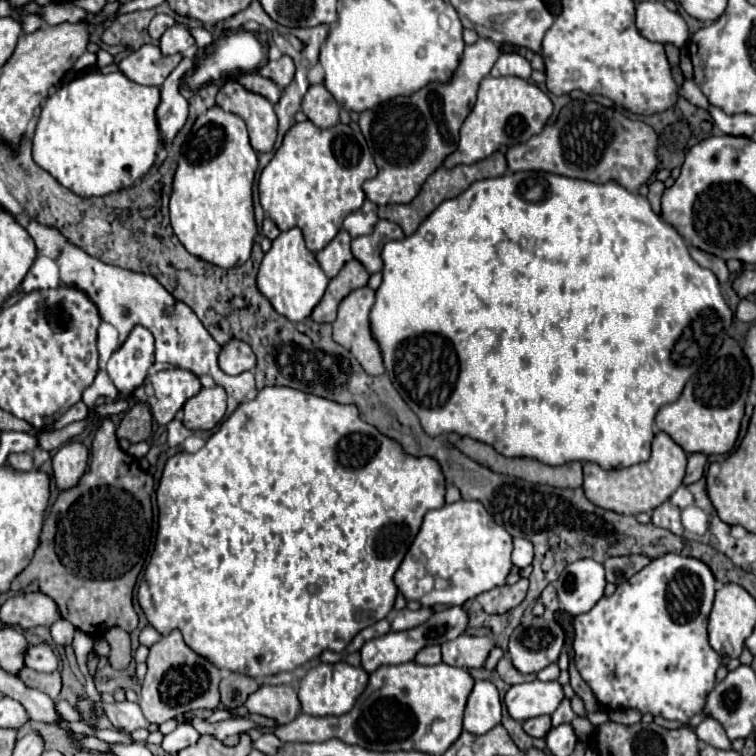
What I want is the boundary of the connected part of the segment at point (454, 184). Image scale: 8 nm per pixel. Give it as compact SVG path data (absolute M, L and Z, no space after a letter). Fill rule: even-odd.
M484 160L484 162L480 162L480 164L472 164L472 166L470 166L470 174L468 174L468 168L466 168L466 166L456 166L456 168L450 168L450 170L444 168L444 166L440 166L432 176L426 178L426 182L424 182L420 194L418 194L412 202L408 202L408 204L388 204L388 206L380 206L378 216L396 222L396 224L404 230L404 234L410 236L410 234L416 232L416 228L424 222L424 218L426 218L438 204L442 204L442 202L448 200L448 198L458 196L458 194L460 194L462 190L466 190L472 182L490 178L490 174L494 174L494 170L490 172L490 164L492 164L490 160Z

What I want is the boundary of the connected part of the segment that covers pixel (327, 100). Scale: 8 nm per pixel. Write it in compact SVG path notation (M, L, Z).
M322 84L310 86L302 100L302 112L318 128L332 128L338 122L338 110L338 102Z

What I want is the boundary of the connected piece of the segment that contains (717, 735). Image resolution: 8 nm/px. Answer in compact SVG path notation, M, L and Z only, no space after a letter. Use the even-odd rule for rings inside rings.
M704 718L698 726L696 726L696 736L714 746L714 748L720 748L720 750L732 750L732 742L728 740L724 728L718 724L718 720L714 718Z

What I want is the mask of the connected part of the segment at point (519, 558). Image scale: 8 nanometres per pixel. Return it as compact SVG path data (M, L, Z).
M514 538L514 550L512 550L512 564L516 568L524 568L524 566L530 566L532 564L532 558L534 558L534 548L528 540L522 540L522 538Z

